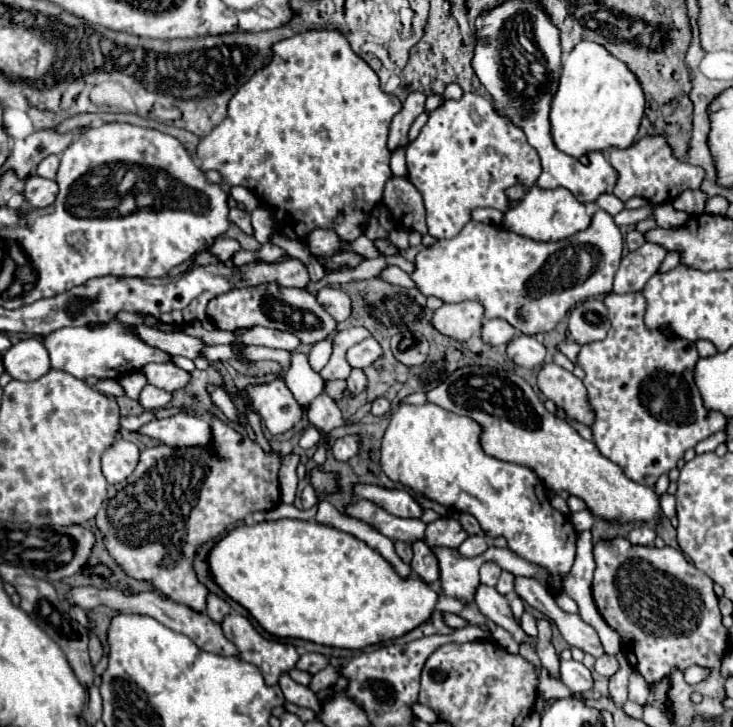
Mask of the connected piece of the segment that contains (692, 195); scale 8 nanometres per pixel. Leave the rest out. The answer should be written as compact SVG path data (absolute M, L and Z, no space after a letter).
M686 190L672 201L673 207L689 215L704 213L707 196L701 190Z

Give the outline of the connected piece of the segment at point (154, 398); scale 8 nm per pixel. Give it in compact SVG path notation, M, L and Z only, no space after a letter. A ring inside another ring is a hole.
M145 385L145 389L141 391L141 397L139 397L139 403L145 409L161 409L161 407L169 405L171 399L173 399L173 393L153 387L153 385Z

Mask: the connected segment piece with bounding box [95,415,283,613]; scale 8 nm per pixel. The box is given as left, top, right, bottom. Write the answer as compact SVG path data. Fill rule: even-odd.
M211 415L211 449L209 447L167 447L155 445L141 451L135 473L119 483L109 485L109 503L105 501L95 517L97 527L103 535L105 547L115 563L137 581L149 581L153 589L167 595L179 605L187 605L197 613L205 613L209 591L201 585L193 573L191 557L195 549L211 537L219 537L229 523L245 519L259 507L275 509L279 505L279 483L277 471L283 455L277 451L263 451L259 443L241 435L221 419Z

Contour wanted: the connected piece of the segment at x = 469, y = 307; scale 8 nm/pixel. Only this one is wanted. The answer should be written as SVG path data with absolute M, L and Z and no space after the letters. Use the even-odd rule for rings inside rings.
M461 301L461 303L445 303L433 315L433 325L447 337L455 337L457 341L465 341L471 335L481 331L485 307L477 301Z

